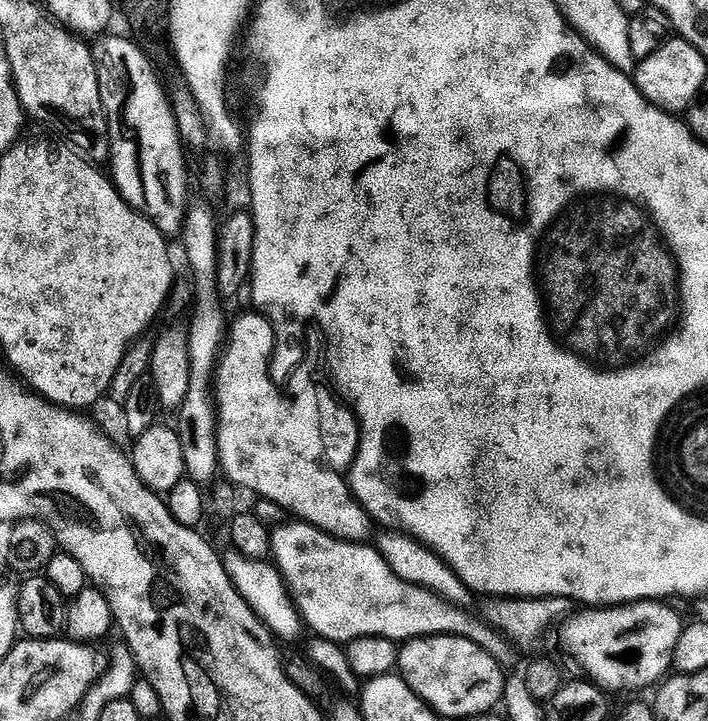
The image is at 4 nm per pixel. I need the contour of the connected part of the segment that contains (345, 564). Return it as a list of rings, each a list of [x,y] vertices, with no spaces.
[[[291,522],[292,524],[280,524],[271,529],[272,554],[276,568],[282,574],[284,585],[288,588],[292,601],[300,611],[303,623],[313,628],[317,637],[347,642],[357,640],[363,636],[381,636],[387,640],[407,642],[409,640],[421,640],[423,636],[461,636],[470,642],[481,646],[491,645],[492,636],[487,623],[482,624],[474,617],[464,612],[461,607],[447,602],[443,597],[420,588],[416,584],[407,584],[384,561],[375,547],[367,548],[364,542],[339,540],[321,528],[315,528],[313,524],[303,522]]]

